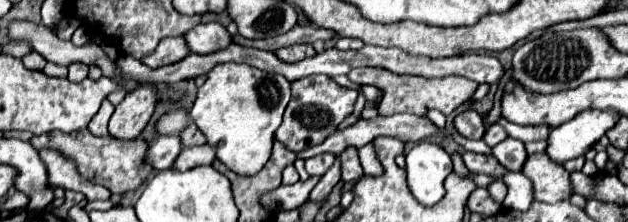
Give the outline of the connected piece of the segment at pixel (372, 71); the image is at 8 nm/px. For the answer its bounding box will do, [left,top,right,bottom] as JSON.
[348,67,478,115]

